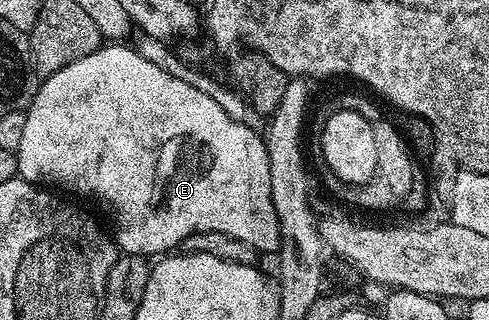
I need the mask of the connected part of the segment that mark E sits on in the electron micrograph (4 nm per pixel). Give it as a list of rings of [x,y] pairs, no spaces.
[[[109,42],[87,54],[87,58],[79,58],[79,62],[71,62],[71,66],[63,66],[63,70],[44,77],[36,94],[33,95],[33,101],[29,104],[25,117],[27,123],[23,125],[23,139],[19,142],[19,150],[16,152],[17,176],[35,185],[40,185],[42,182],[48,182],[50,185],[58,184],[69,192],[78,192],[81,196],[94,196],[99,203],[106,204],[113,211],[113,224],[117,227],[115,243],[124,255],[157,258],[162,254],[172,253],[183,242],[183,238],[191,234],[199,234],[203,230],[231,234],[231,238],[239,238],[239,242],[247,242],[247,246],[251,246],[259,254],[265,252],[273,254],[281,247],[280,224],[276,216],[275,204],[272,202],[268,152],[265,149],[262,133],[256,127],[235,121],[218,102],[209,98],[206,93],[195,90],[190,83],[183,82],[182,79],[175,78],[164,70],[159,70],[159,67],[152,62],[147,62],[146,58],[137,53],[136,47],[126,46],[121,42]]]

